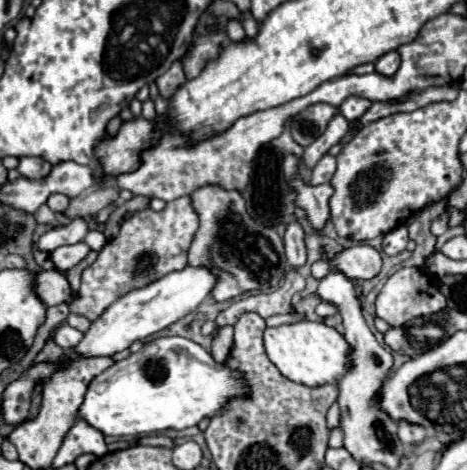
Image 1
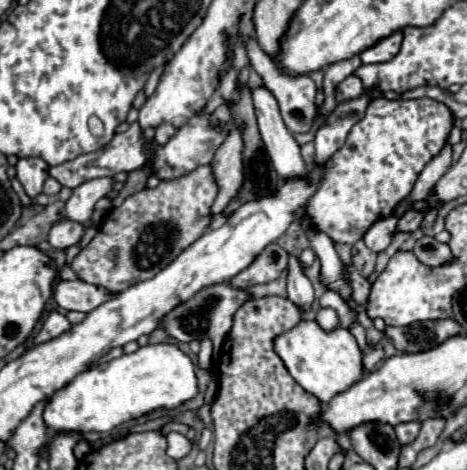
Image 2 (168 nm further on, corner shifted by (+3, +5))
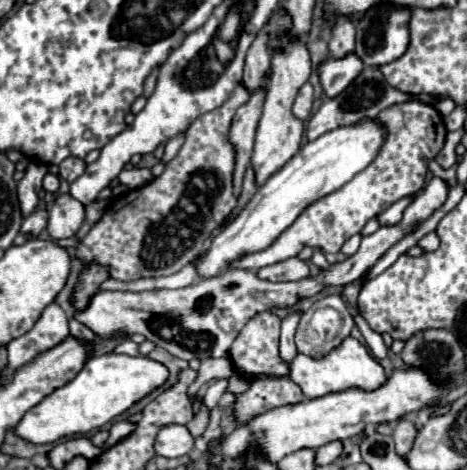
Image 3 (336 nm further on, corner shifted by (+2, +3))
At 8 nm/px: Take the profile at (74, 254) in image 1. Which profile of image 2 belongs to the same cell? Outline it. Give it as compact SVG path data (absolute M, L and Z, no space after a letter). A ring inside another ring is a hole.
M60 218L60 220L50 228L48 242L50 242L50 246L56 248L56 250L66 250L66 248L78 244L78 242L82 240L82 236L84 236L84 226L82 226L82 224Z

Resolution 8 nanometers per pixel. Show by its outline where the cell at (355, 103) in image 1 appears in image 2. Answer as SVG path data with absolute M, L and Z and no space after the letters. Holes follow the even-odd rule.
M352 74L352 76L348 76L348 78L338 86L338 90L336 90L336 100L338 100L338 104L342 104L342 102L348 102L348 100L360 98L362 92L364 92L362 82Z

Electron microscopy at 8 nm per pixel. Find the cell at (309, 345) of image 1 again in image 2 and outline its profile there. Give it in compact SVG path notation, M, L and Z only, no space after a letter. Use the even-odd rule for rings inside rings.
M302 320L292 330L276 336L274 350L292 378L322 404L328 404L336 394L348 390L362 378L362 352L356 338L342 326L326 332L316 320Z

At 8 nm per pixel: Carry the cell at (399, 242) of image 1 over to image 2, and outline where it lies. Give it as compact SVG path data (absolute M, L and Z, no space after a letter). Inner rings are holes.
M390 216L390 218L382 218L378 220L364 236L364 242L370 250L374 252L382 252L390 246L390 242L394 240L396 234L396 226L398 226L398 218Z

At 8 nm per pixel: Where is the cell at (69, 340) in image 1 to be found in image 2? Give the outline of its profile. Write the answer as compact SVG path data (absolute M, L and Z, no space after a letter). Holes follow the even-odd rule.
M48 312L46 320L44 320L44 326L40 330L40 334L34 338L34 344L42 344L42 342L48 342L60 334L64 334L66 330L70 330L72 324L66 320L64 314L60 312Z

